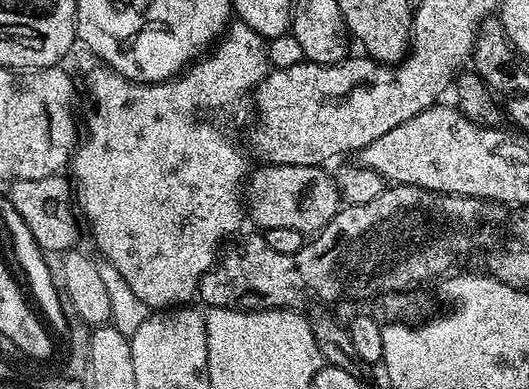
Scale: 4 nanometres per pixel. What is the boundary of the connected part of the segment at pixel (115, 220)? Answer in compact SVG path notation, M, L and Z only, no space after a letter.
M234 20L208 52L198 57L176 77L170 77L167 81L152 83L128 81L123 75L119 75L108 67L97 67L101 69L93 69L89 73L89 97L93 100L93 110L90 111L89 118L83 121L83 136L80 138L77 148L73 150L71 158L71 170L73 169L71 181L75 186L75 205L80 216L85 216L85 221L89 224L89 233L93 236L98 251L102 253L100 256L104 260L110 261L115 267L115 271L119 271L119 275L123 275L123 279L127 279L131 291L135 291L135 295L139 295L139 299L150 310L164 311L170 307L181 307L192 302L189 300L198 296L197 288L201 282L201 276L212 265L217 264L219 254L222 252L221 244L228 237L235 236L240 231L241 224L247 221L247 209L243 204L242 189L251 173L250 158L244 148L241 150L233 142L232 135L223 126L216 125L213 120L223 116L224 113L233 113L236 109L243 108L245 103L247 105L250 102L251 94L256 90L258 83L271 71L266 48L266 42L258 33L251 31L251 27L247 27L241 21Z

